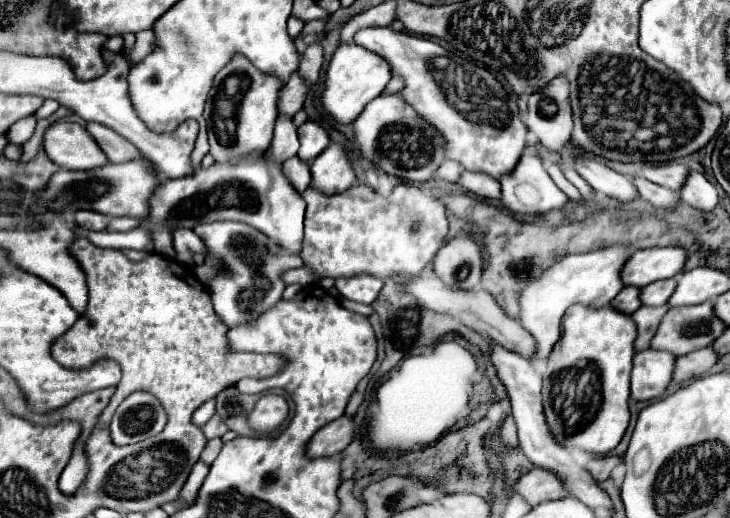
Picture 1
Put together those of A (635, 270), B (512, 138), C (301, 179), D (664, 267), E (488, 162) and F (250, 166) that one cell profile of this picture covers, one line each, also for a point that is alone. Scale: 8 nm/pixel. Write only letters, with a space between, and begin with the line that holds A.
A D
B E
C
F

